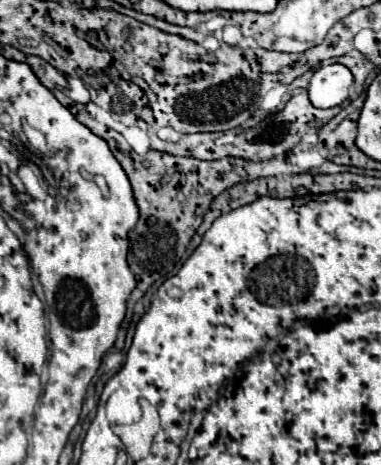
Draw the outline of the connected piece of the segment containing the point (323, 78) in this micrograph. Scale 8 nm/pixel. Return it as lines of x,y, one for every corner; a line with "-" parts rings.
327,65
313,73
309,83
309,101
313,107
329,109
341,105
349,97
353,75
345,65

